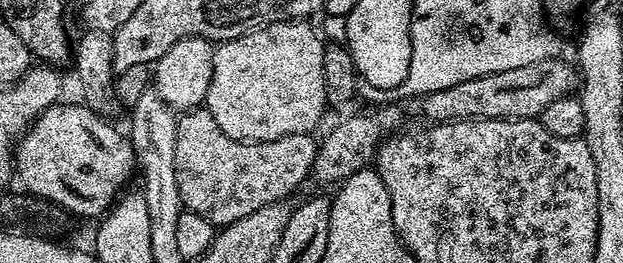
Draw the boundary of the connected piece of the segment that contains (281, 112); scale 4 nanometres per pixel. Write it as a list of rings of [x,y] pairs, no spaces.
[[[306,20],[269,22],[239,38],[227,38],[214,46],[212,84],[208,84],[206,109],[220,124],[220,132],[241,142],[267,142],[289,134],[310,134],[318,126],[322,113],[328,110],[324,84],[323,39]]]

